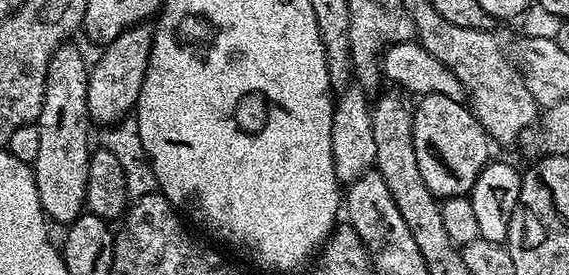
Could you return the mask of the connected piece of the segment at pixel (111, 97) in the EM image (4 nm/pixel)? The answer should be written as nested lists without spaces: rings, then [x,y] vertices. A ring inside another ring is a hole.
[[[144,23],[126,29],[117,39],[102,46],[99,58],[89,69],[89,91],[87,92],[87,116],[102,127],[110,127],[116,121],[122,121],[138,106],[141,95],[141,83],[145,79],[145,71],[149,63],[149,55],[153,47],[154,28]]]

